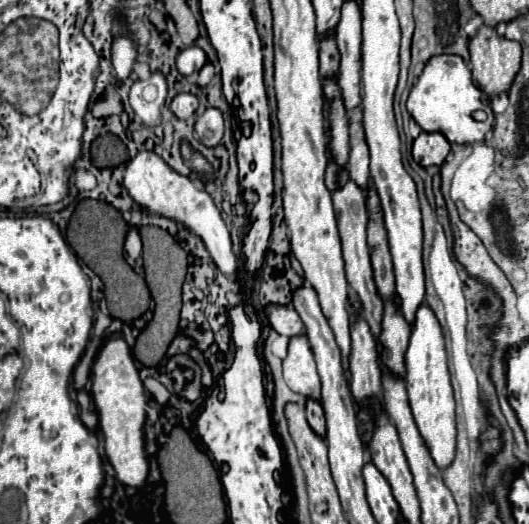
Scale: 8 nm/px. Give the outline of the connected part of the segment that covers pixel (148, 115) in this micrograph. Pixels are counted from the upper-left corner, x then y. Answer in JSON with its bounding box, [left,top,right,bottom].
[129,72,167,126]

